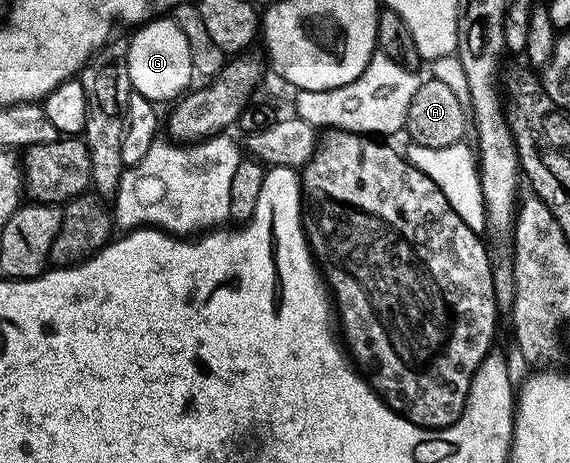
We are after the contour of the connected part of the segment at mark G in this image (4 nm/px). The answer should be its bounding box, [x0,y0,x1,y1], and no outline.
[127,17,197,105]

